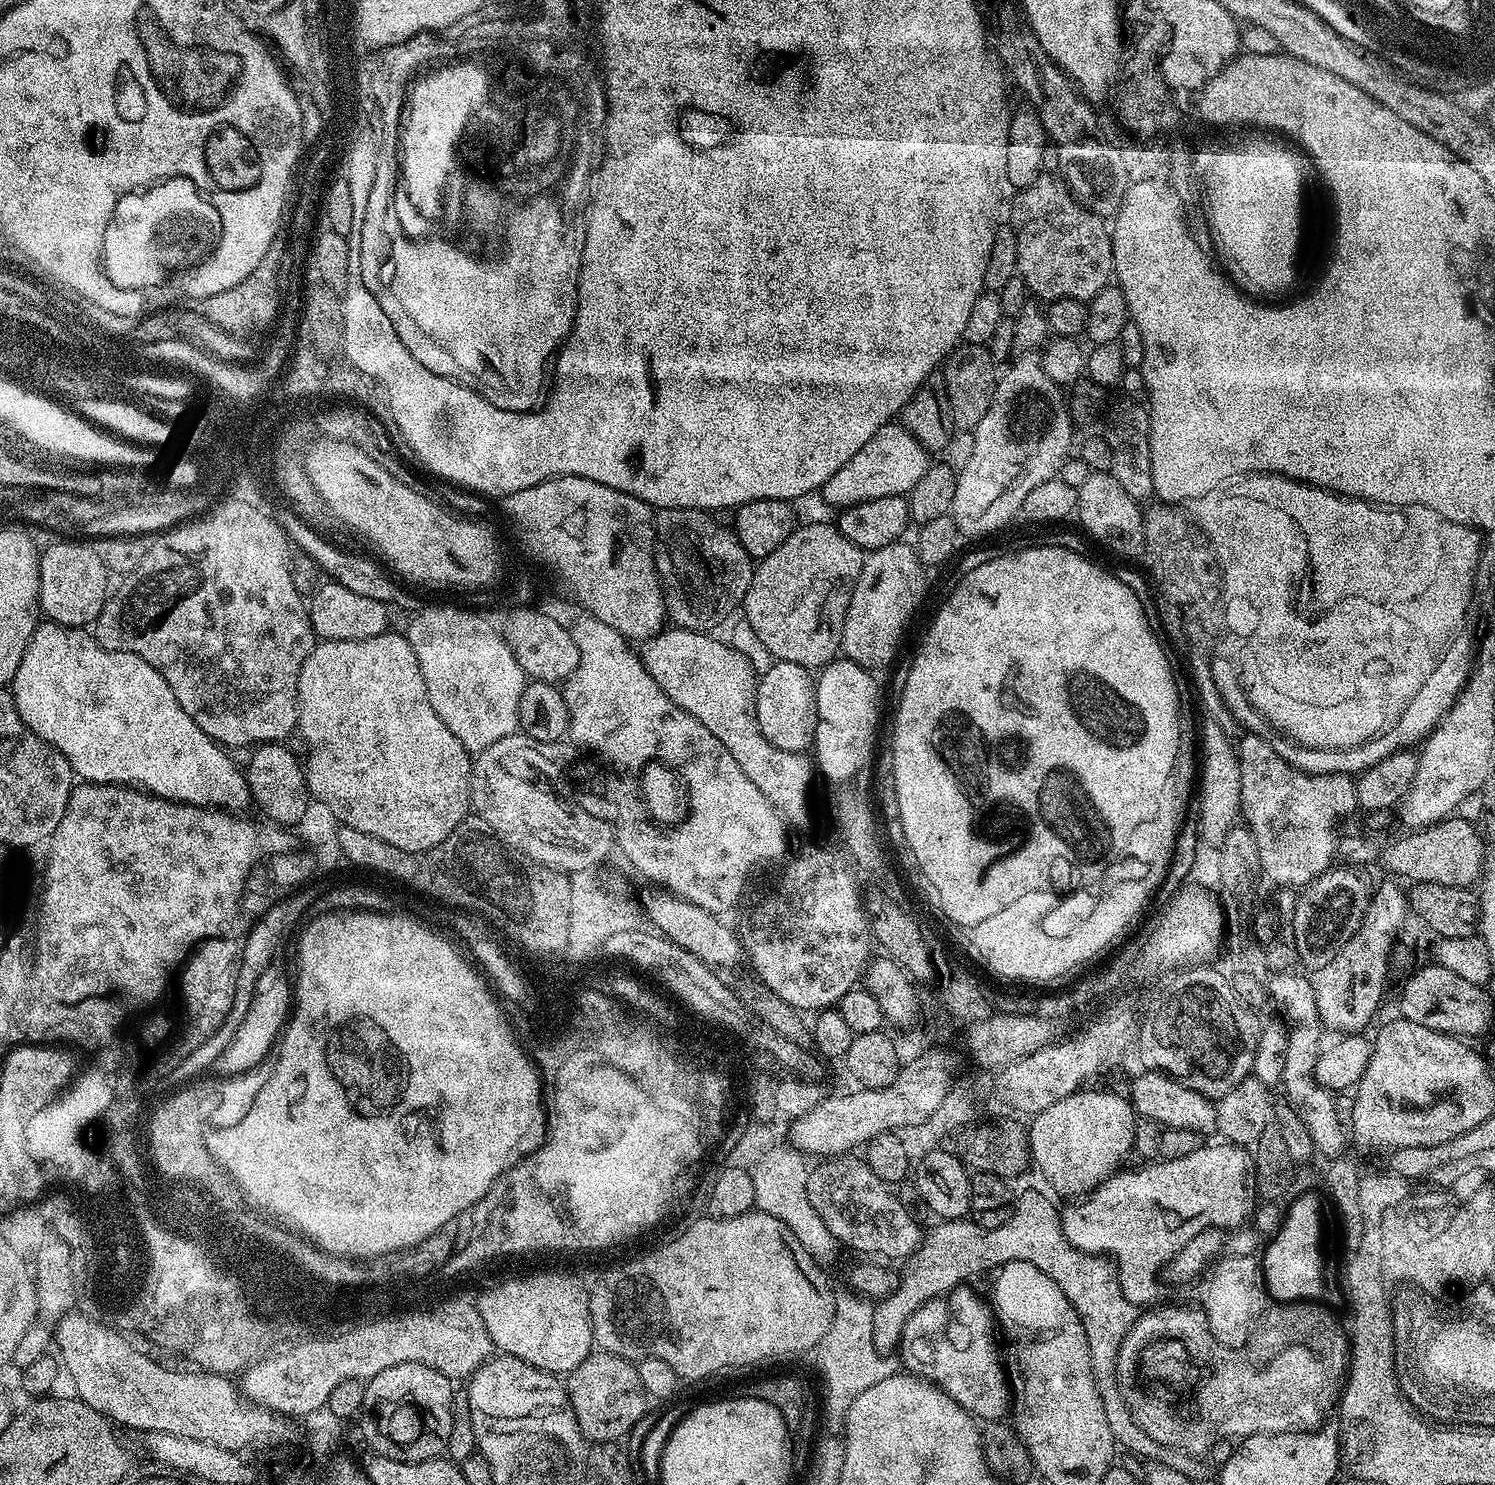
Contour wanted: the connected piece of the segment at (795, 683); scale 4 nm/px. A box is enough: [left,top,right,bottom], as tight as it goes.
[756,662,816,753]

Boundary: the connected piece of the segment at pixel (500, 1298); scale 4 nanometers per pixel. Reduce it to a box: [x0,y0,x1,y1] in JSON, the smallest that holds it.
[484,1276,594,1374]

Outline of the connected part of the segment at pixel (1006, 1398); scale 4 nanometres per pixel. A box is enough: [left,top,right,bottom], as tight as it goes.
[898,1286,1010,1422]

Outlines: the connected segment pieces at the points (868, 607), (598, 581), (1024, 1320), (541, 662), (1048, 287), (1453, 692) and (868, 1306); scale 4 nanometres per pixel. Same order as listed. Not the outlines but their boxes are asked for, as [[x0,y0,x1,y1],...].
[[840,542,928,670],[508,476,666,642],[992,1262,1072,1334],[502,606,578,685],[1010,174,1114,302],[1270,634,1473,775],[814,1291,898,1434]]

